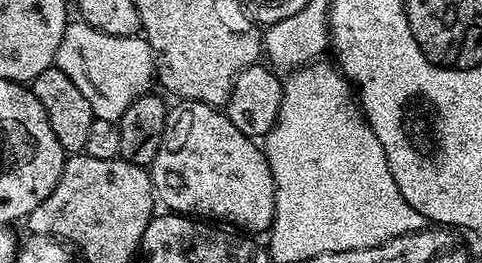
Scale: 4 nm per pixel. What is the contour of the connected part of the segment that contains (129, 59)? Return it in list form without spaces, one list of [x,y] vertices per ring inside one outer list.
[[[83,21],[69,22],[68,28],[62,33],[62,45],[58,45],[58,53],[56,54],[55,66],[62,69],[62,73],[66,73],[66,77],[70,77],[70,81],[74,81],[74,85],[78,85],[78,89],[83,95],[86,96],[86,101],[90,101],[90,109],[93,116],[97,120],[100,119],[104,123],[115,124],[122,117],[122,113],[126,113],[126,109],[130,109],[130,105],[134,105],[134,101],[140,95],[149,94],[151,83],[154,83],[154,60],[152,58],[152,47],[149,45],[148,40],[136,35],[127,35],[126,37],[114,37],[110,33],[102,33],[98,29],[94,29],[90,24]]]

